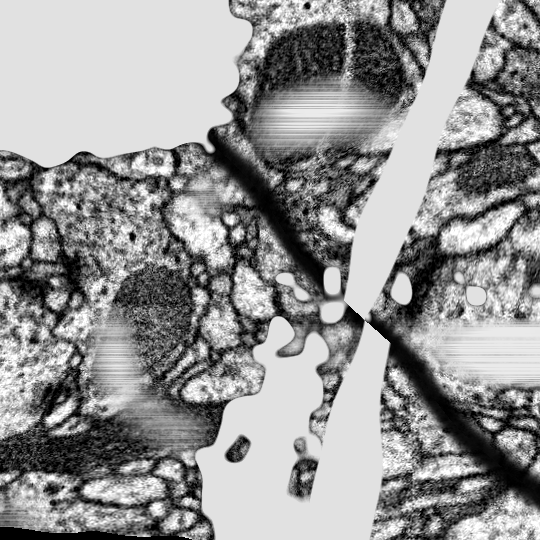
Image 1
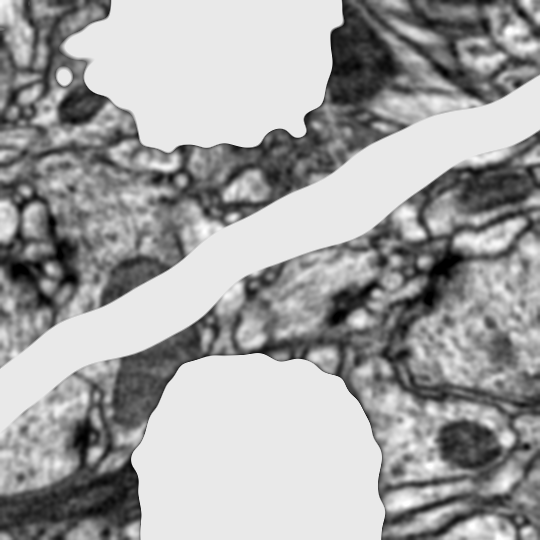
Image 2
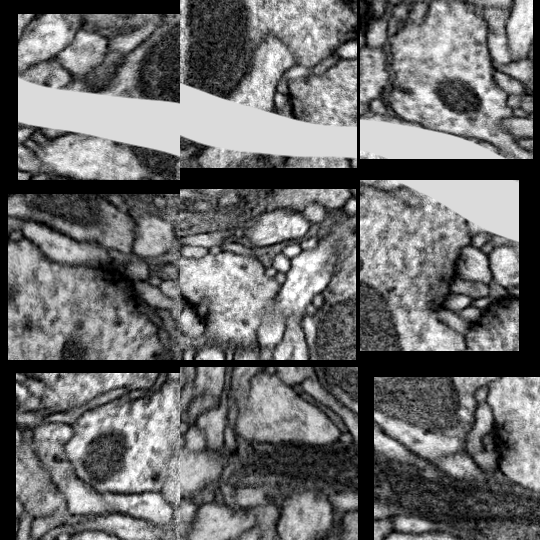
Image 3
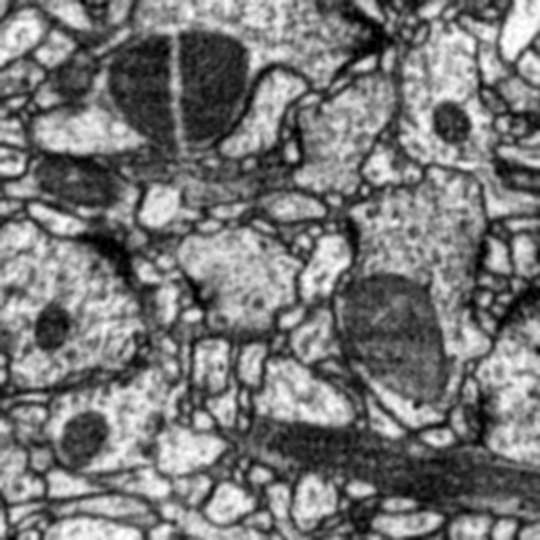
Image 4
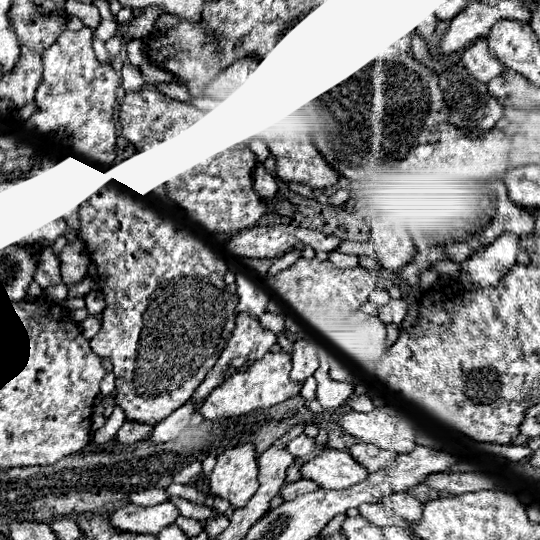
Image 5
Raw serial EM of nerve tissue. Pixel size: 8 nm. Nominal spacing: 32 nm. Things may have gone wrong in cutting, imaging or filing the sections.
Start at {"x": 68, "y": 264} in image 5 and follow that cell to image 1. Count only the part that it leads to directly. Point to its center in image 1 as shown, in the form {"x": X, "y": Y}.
{"x": 47, "y": 246}

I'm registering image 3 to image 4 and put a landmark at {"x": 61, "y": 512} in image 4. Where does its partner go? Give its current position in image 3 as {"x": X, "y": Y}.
{"x": 80, "y": 528}

